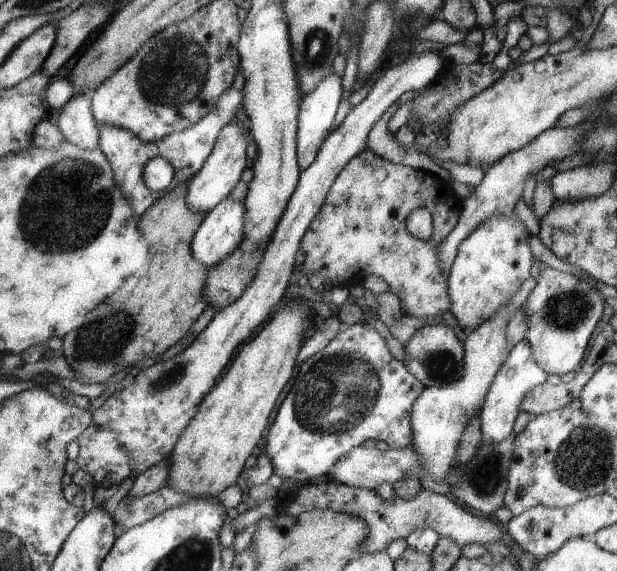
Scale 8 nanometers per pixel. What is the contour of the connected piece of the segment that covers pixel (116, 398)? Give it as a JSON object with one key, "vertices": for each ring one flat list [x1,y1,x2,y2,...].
{"vertices":[[434,51,411,56,404,63,384,70,383,76,374,82,365,99,354,106,338,128,325,138,315,162,303,169,297,190,292,194,256,278,245,290,244,296,227,309,216,312,207,327,184,351,167,361,141,368,131,386,109,394,101,406,91,409,92,424,77,437,80,451,76,462,83,472,93,476,97,487,112,490,128,480,135,480,145,470,171,456,181,433,191,424,201,402,215,388,226,367,235,358,235,353,253,332,269,322,272,314,285,301,301,239,320,211,343,166,365,150,371,128,383,113,396,106,401,94,428,87,446,64,441,52]]}

